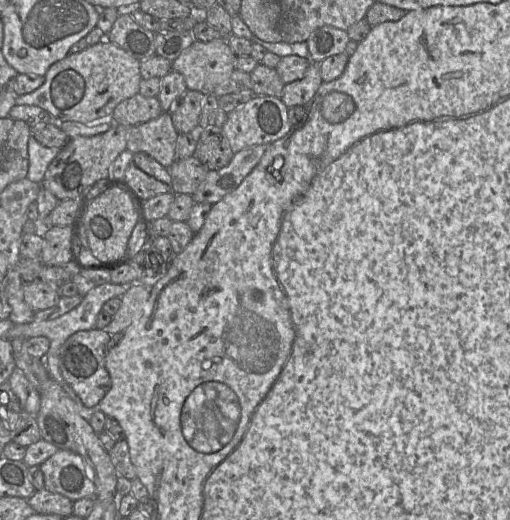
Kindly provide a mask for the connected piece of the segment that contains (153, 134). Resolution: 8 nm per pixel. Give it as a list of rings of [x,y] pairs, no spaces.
[[[170,112],[128,128],[126,149],[132,153],[147,153],[169,168],[177,159],[177,132]]]

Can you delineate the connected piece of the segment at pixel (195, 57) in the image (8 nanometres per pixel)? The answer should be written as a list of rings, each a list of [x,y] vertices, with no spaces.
[[[226,38],[194,41],[171,68],[184,76],[188,90],[208,95],[235,70],[236,58]]]

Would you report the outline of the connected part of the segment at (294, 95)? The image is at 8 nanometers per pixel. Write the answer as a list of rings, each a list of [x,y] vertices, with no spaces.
[[[310,62],[301,79],[284,84],[280,99],[287,108],[292,106],[307,107],[321,83],[318,64]]]

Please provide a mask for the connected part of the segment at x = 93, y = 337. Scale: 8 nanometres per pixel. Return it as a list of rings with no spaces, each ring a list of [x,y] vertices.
[[[105,329],[82,330],[71,335],[59,350],[59,367],[64,380],[89,408],[97,407],[112,385],[111,377],[106,369],[110,339],[111,334]]]

